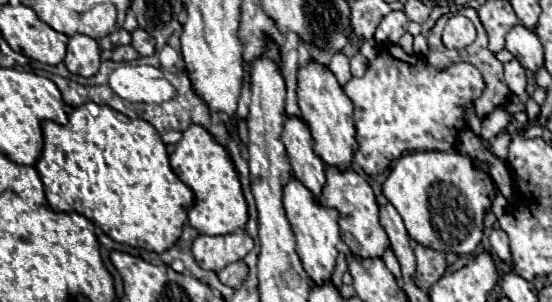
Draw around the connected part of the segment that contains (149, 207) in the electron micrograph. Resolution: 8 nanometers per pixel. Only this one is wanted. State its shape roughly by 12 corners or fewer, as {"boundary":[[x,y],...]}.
{"boundary":[[85,103],[43,123],[53,211],[163,253],[193,191],[155,127]]}

